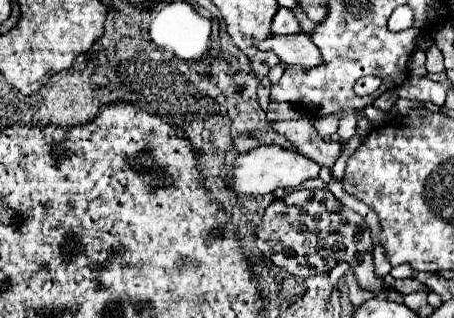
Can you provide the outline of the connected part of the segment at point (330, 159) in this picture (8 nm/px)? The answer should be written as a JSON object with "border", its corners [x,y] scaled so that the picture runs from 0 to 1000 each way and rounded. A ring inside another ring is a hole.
{"border":[[[663,365],[654,377],[628,377],[628,384],[601,384],[601,403],[623,421],[663,484],[676,497],[689,497],[698,516],[733,528],[738,503],[751,484],[751,447],[716,447],[689,403],[689,371]]]}

